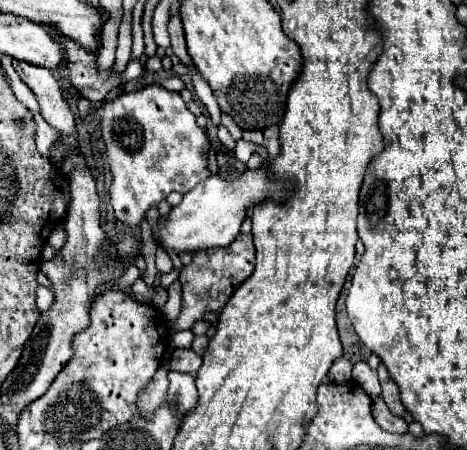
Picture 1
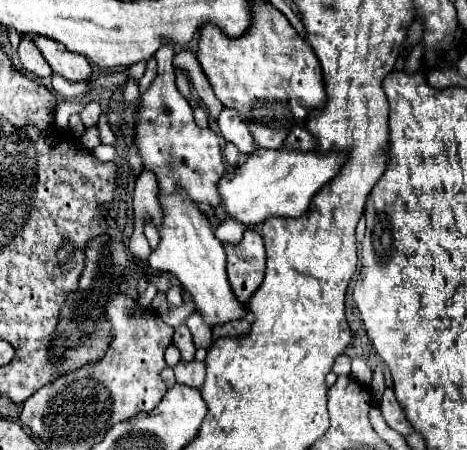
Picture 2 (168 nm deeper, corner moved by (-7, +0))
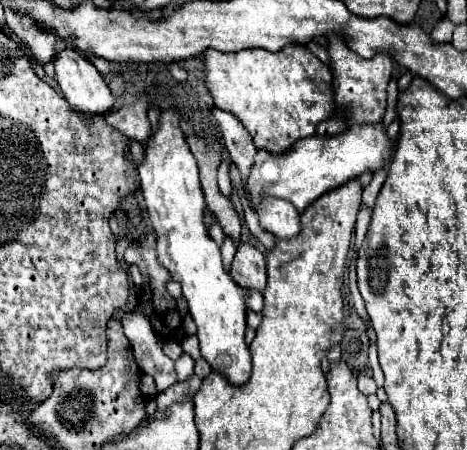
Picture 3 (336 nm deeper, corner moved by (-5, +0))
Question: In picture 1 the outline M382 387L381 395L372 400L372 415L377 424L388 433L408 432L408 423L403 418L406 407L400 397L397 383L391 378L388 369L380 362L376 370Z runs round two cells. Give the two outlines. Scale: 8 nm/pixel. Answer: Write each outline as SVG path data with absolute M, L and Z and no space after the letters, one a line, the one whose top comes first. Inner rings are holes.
M380 362L380 365L376 371L382 387L382 393L380 396L383 402L385 402L387 407L389 407L390 412L393 412L393 414L397 416L403 416L406 411L406 407L401 401L397 383L393 381L388 369L385 368L382 362Z
M381 396L372 400L372 415L375 422L388 433L403 434L408 432L408 423L405 422L403 416L397 416L390 412Z

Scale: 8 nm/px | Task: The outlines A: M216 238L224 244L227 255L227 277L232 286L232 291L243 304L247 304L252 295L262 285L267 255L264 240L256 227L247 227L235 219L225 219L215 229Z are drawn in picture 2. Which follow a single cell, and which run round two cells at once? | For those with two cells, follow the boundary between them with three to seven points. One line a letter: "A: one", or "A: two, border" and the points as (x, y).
A: two, border (247, 227), (238, 243), (224, 244)

